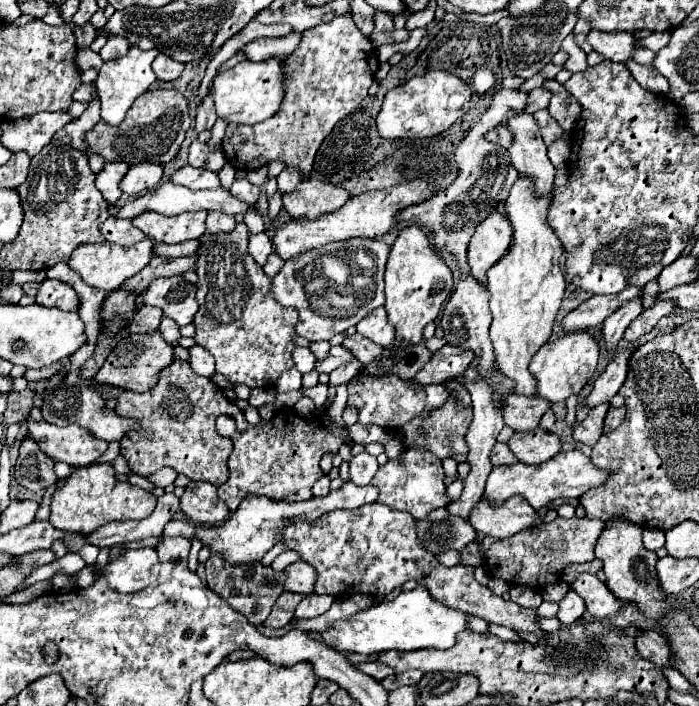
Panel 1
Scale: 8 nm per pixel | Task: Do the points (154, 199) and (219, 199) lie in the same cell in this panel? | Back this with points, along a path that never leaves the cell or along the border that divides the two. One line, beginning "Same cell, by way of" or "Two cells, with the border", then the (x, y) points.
Same cell, by way of (186, 199)

